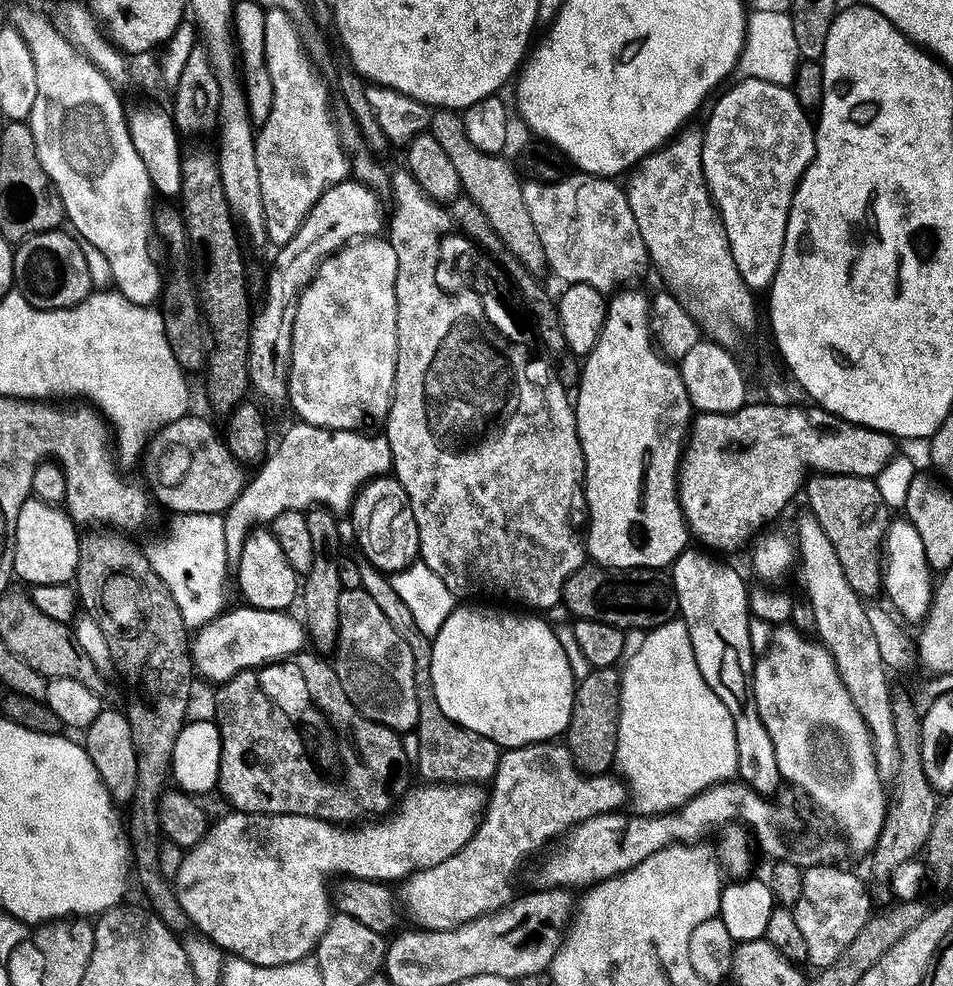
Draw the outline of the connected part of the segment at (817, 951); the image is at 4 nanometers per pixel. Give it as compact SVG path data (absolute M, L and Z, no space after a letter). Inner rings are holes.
M844 866L809 868L804 873L804 880L802 898L794 907L794 913L806 937L811 966L823 970L838 963L866 924L871 922L874 915L872 896L867 886ZM847 916L848 924L840 924Z

